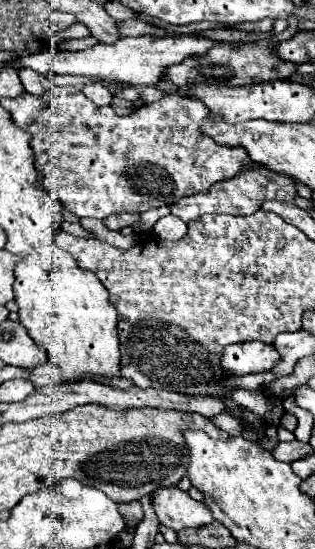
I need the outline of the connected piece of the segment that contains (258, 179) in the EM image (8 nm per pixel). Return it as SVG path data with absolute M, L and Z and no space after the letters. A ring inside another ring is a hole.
M247 170L231 180L223 180L217 182L209 188L209 192L205 194L193 194L189 198L183 198L179 202L175 202L171 206L171 212L175 216L179 216L183 222L195 222L197 218L205 216L205 214L231 214L231 216L239 216L239 214L253 214L259 210L263 200L269 198L277 198L277 200L293 200L295 198L295 184L289 176L285 174L273 174L269 170Z

